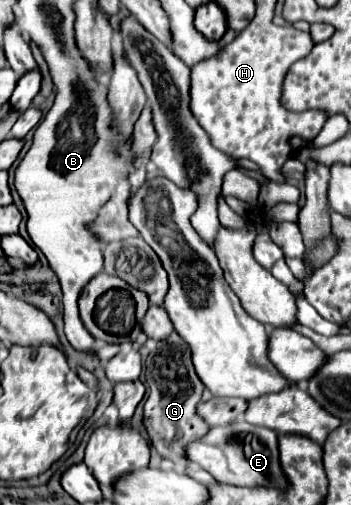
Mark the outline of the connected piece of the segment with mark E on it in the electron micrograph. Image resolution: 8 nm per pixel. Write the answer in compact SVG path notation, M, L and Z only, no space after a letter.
M243 418L227 426L213 426L205 436L191 442L185 448L185 454L191 462L207 470L217 482L233 486L285 486L287 480L279 466L279 448L277 434L269 428L247 424Z

